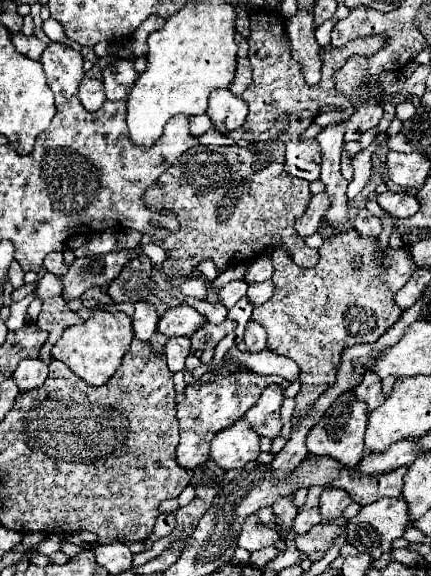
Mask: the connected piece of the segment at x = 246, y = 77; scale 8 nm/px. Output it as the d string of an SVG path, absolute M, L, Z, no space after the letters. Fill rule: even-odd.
M237 34L237 46L239 46L239 52L237 52L237 70L235 70L235 80L231 84L231 92L241 96L243 90L249 86L251 82L251 64L249 64L249 58L247 58L247 50L249 50L249 44L245 38L241 38Z

